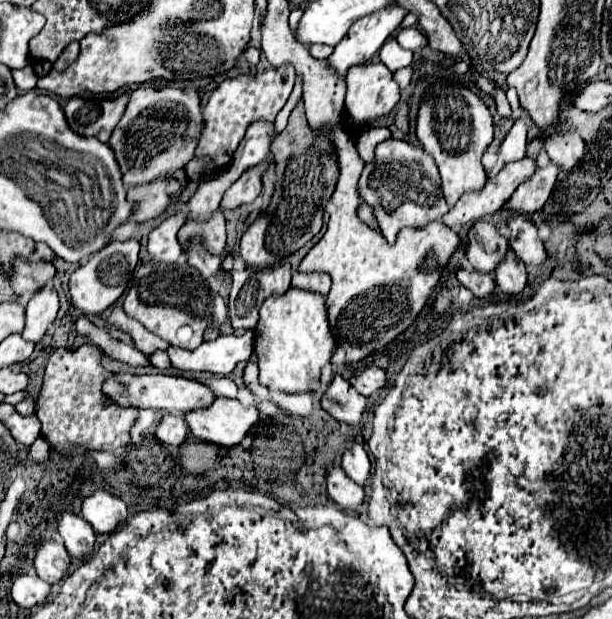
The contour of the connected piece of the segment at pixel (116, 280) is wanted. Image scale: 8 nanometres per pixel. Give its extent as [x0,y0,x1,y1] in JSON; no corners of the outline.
[69,240,139,316]

